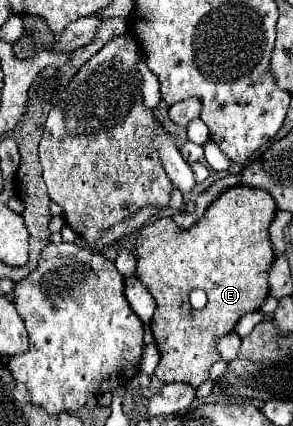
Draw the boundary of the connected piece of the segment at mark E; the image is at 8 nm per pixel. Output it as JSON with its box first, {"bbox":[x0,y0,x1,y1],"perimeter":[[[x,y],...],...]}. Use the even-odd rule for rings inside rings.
{"bbox":[136,185,276,387],"perimeter":[[[234,185],[204,211],[202,219],[190,229],[178,229],[170,217],[160,217],[138,231],[136,253],[138,253],[138,271],[136,277],[148,287],[156,299],[156,311],[152,319],[152,335],[160,349],[160,363],[154,371],[164,383],[190,383],[200,387],[208,375],[210,367],[220,359],[216,351],[216,341],[234,331],[238,319],[250,311],[256,311],[264,305],[268,297],[268,271],[274,263],[274,251],[268,237],[268,227],[276,215],[276,203],[264,189]],[[192,289],[204,289],[208,293],[208,303],[204,309],[196,311],[190,307],[188,295]]]}

